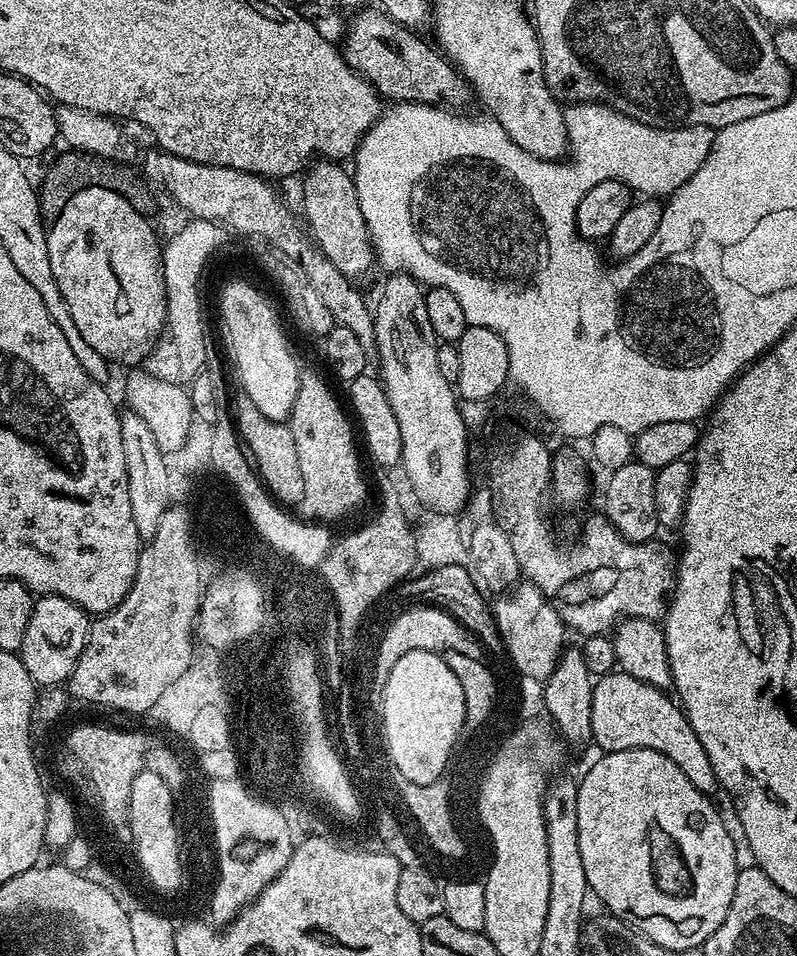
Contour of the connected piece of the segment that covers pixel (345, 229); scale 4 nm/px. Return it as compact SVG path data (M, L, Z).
M317 159L307 165L304 176L304 214L310 234L322 255L342 272L346 279L356 282L359 276L374 268L372 242L368 238L366 218L358 206L358 190L353 173L335 160Z

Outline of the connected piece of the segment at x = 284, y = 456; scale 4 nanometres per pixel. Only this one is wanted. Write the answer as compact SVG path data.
M243 391L237 393L234 424L269 495L281 505L290 508L298 506L302 500L304 481L291 427L283 421L266 418Z

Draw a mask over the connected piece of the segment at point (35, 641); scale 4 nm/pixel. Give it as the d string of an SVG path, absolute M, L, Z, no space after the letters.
M61 596L35 597L30 626L26 626L26 638L22 638L19 650L22 666L37 686L63 685L72 676L74 666L86 646L89 613Z

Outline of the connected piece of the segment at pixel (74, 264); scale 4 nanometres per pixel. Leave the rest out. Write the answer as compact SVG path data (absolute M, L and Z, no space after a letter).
M87 188L78 190L70 202L58 214L56 220L51 221L48 228L48 249L50 250L50 270L54 270L54 282L58 282L58 290L62 290L62 298L66 298L66 306L70 306L70 318L74 318L74 326L78 326L78 334L89 344L109 365L132 364L128 366L140 366L144 359L156 348L156 343L161 343L168 323L168 299L166 298L166 286L164 285L164 261L162 259L162 240L156 237L152 229L153 221L143 216L126 200L112 190L100 188Z

